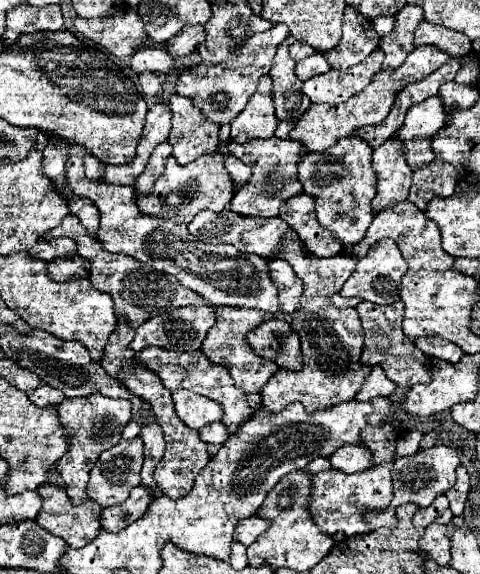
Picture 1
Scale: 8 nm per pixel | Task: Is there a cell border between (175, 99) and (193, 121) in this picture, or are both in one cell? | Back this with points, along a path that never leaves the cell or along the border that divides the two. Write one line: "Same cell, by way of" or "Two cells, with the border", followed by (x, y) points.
Same cell, by way of (183, 111)

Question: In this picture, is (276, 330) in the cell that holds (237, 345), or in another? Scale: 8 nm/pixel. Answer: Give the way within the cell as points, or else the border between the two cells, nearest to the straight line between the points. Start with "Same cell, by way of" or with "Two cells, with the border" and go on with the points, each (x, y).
Two cells, with the border (263, 321), (259, 327), (252, 329), (248, 333), (248, 345), (262, 359), (269, 359), (277, 363), (280, 370)

